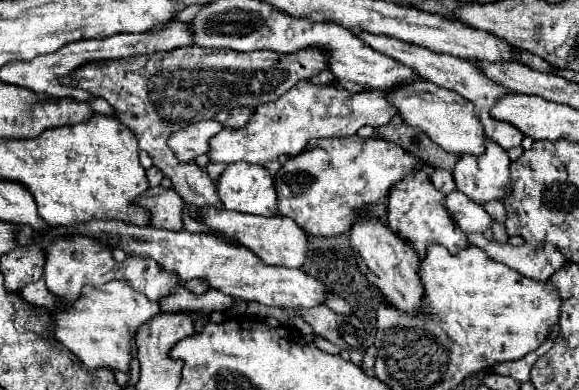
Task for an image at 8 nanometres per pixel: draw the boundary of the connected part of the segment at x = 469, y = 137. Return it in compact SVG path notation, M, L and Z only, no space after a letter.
M412 80L406 84L400 84L398 88L392 88L386 92L388 100L396 104L398 114L402 120L414 128L420 128L430 140L440 144L446 152L454 154L482 154L484 152L484 128L474 114L474 106L462 98L458 92L440 88L428 80Z

